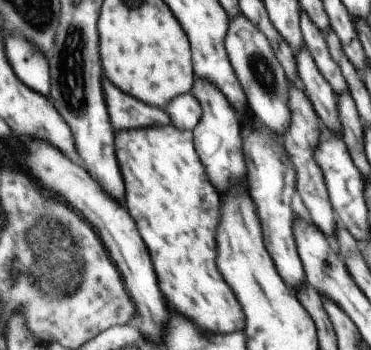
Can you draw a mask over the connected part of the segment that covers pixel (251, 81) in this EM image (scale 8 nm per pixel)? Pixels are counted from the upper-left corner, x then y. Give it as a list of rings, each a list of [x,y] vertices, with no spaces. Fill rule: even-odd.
[[[233,16],[229,18],[225,48],[254,119],[272,132],[280,136],[284,135],[289,129],[291,120],[290,109],[287,105],[289,85],[287,85],[286,73],[279,65],[266,34],[261,33],[258,26],[252,24],[245,16]]]

